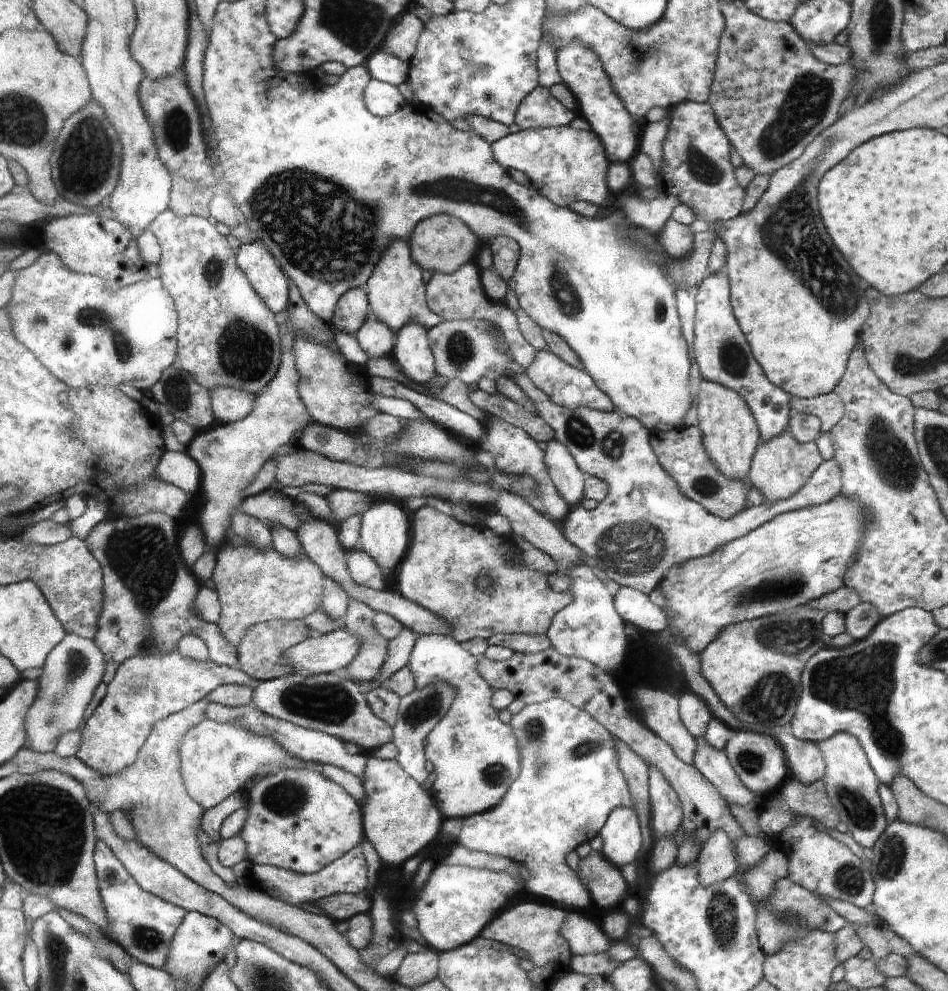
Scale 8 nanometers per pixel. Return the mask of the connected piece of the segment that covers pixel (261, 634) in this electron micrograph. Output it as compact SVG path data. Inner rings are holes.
M302 619L264 621L250 626L238 644L239 669L258 681L268 681L293 672L294 668L290 664L282 664L282 652L307 640L310 635Z

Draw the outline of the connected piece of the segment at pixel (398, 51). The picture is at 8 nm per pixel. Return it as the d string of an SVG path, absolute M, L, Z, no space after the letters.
M407 13L402 20L398 20L398 24L394 24L394 28L390 28L383 48L398 60L408 63L414 56L422 30L424 23L412 13Z

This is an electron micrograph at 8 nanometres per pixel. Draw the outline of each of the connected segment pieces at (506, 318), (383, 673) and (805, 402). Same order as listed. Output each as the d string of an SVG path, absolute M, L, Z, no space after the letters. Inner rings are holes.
M474 262L466 264L458 268L458 271L452 274L435 272L427 283L429 308L437 314L438 317L444 318L445 321L454 320L486 320L492 324L496 324L503 332L510 352L512 353L512 361L516 362L520 368L528 369L528 366L535 360L536 350L522 337L520 333L515 314L509 310L504 304L496 306L496 302L490 302L482 290L480 284L480 276L478 276L478 268L474 266Z
M405 628L396 636L396 639L388 642L388 656L386 662L378 674L378 678L370 680L370 689L375 689L381 686L384 680L390 678L397 671L409 664L410 654L413 652L414 644L418 640L418 634L412 630Z
M836 392L808 398L792 398L792 407L799 413L816 416L821 421L821 432L829 432L844 418L844 402Z

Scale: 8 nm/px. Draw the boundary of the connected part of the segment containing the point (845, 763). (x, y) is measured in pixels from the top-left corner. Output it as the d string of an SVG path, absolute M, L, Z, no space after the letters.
M838 732L829 740L816 742L825 762L824 788L840 822L848 827L852 838L870 851L889 825L880 796L880 782L869 764L861 742L850 732Z

